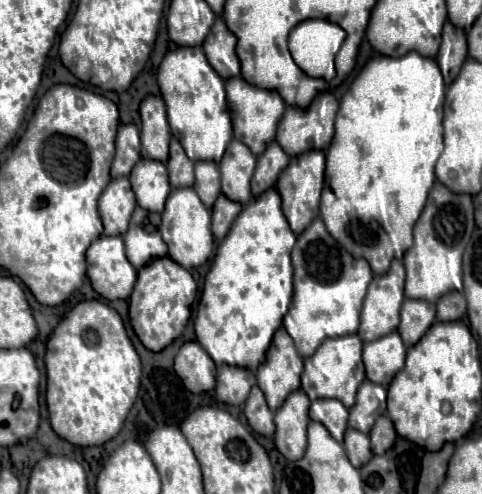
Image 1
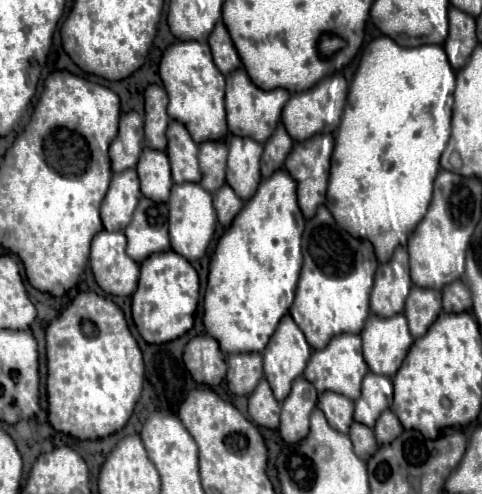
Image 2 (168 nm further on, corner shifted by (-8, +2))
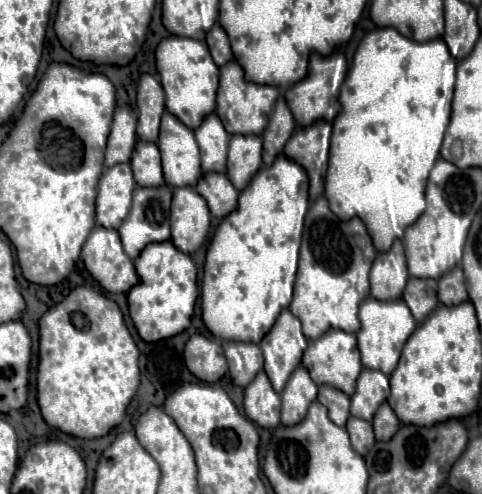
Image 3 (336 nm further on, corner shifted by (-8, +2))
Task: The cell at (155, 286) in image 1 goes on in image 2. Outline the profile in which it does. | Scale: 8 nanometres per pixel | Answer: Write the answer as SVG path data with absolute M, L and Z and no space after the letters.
M160 252L140 264L140 284L132 296L132 316L148 344L164 344L184 336L194 326L194 312L200 298L200 280L184 256Z

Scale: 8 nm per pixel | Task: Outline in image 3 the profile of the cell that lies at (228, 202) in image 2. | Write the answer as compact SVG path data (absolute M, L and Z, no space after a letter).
M206 172L200 176L194 190L204 196L210 214L216 218L224 218L228 212L232 212L232 208L236 208L238 190L232 186L226 174Z

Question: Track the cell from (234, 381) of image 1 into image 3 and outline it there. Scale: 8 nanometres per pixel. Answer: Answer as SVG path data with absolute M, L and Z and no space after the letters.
M224 342L224 356L236 386L248 386L256 372L260 372L264 366L260 348L254 342Z

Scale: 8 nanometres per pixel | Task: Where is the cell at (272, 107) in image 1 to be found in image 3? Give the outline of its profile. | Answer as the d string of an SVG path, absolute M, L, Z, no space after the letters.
M230 60L228 64L220 66L216 114L220 116L224 128L228 128L228 134L258 134L260 136L268 124L268 116L272 114L272 104L278 100L278 96L280 92L274 86L246 82L238 62Z

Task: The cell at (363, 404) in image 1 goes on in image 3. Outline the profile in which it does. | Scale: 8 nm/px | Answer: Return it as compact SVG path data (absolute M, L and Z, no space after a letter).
M364 368L352 394L350 414L362 420L372 420L376 408L387 399L390 391L389 377L380 371Z

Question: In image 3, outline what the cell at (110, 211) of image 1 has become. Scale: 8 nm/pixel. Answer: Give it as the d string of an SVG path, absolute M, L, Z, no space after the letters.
M116 164L102 172L96 194L96 222L104 228L120 228L132 202L136 180L130 164Z

